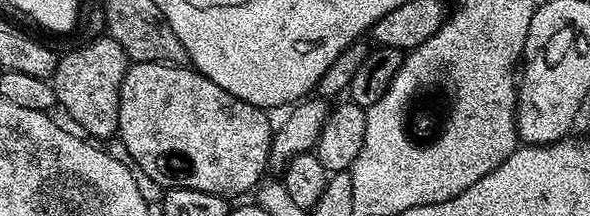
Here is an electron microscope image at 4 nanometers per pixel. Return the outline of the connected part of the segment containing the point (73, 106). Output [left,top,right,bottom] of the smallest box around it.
[51,37,130,141]

